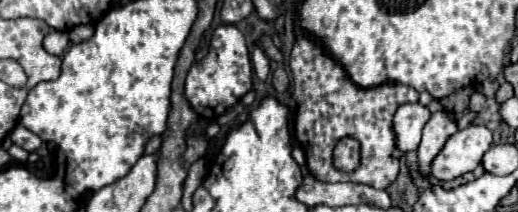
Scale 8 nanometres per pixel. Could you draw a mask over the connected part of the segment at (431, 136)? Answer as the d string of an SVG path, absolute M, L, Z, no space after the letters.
M446 109L436 111L430 121L424 127L424 135L422 135L422 143L418 147L418 161L420 161L420 171L424 175L428 175L430 171L430 161L438 155L438 151L444 147L446 139L450 135L454 135L458 131L456 119L452 117L452 113L448 113Z

